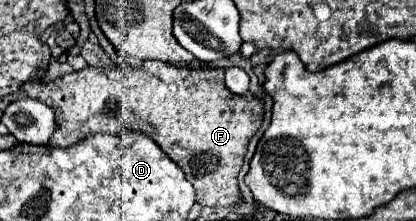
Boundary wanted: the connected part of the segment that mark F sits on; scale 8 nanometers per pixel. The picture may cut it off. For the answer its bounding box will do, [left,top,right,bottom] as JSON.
[21,61,263,205]

